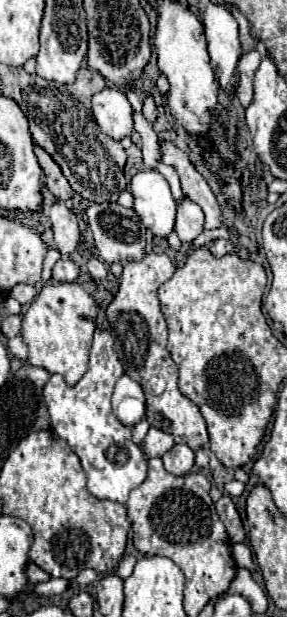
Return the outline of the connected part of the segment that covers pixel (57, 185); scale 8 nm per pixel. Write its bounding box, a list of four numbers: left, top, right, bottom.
[35,144,73,200]

